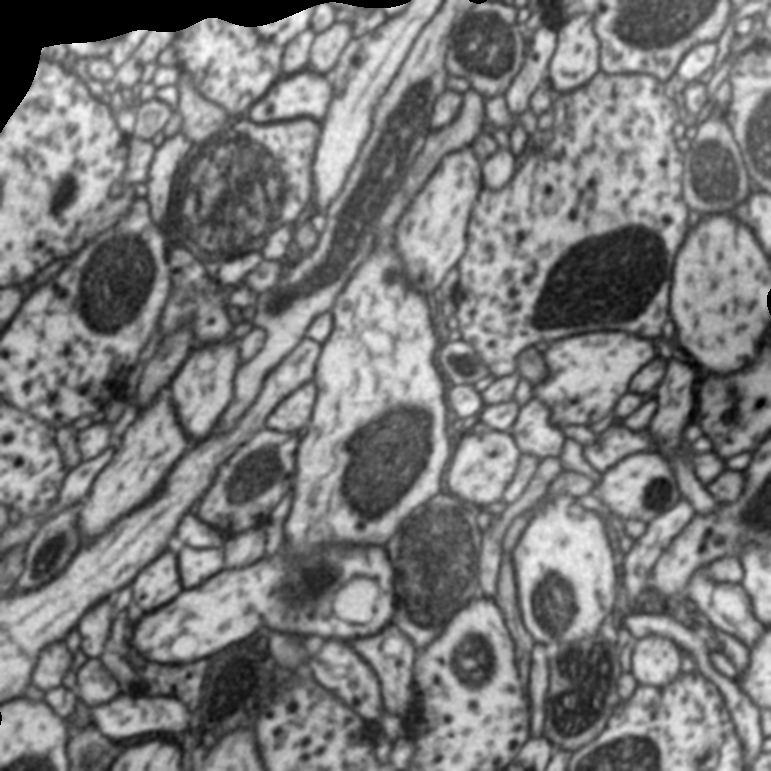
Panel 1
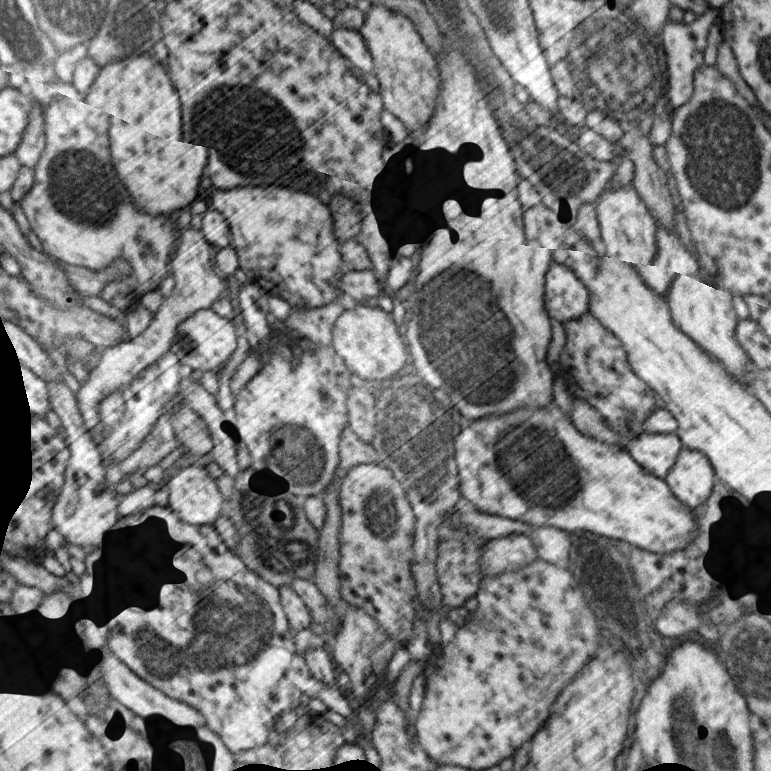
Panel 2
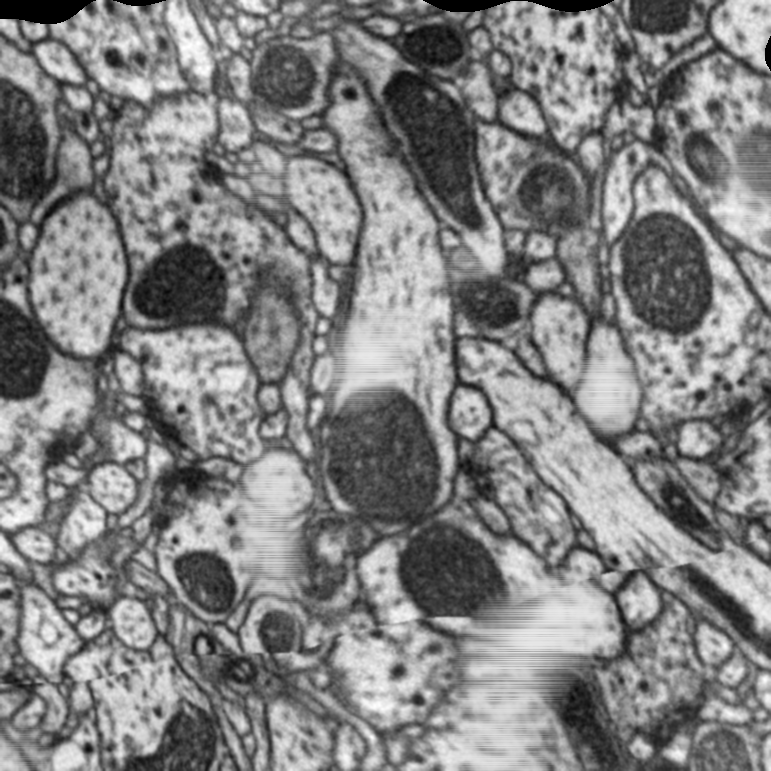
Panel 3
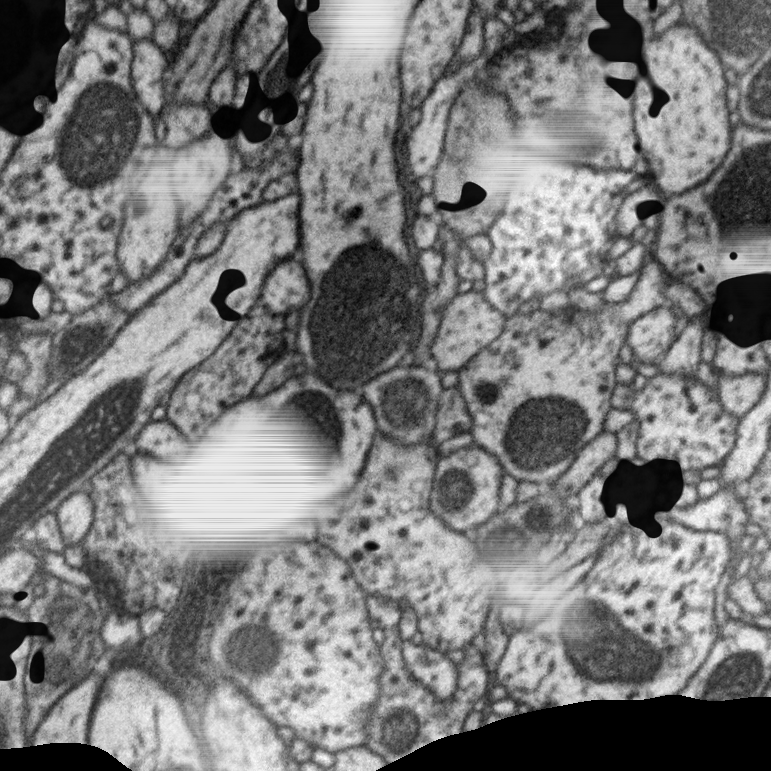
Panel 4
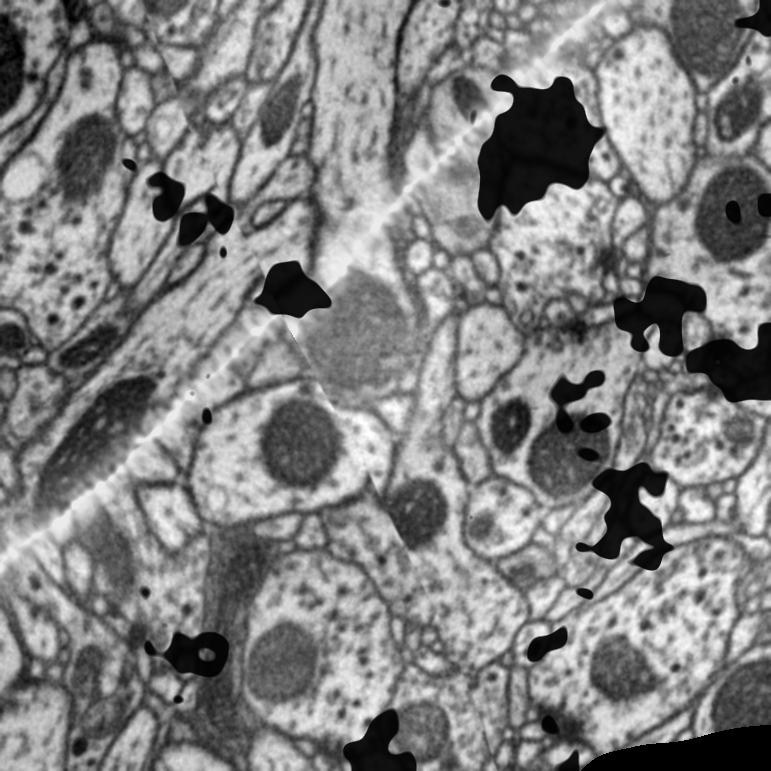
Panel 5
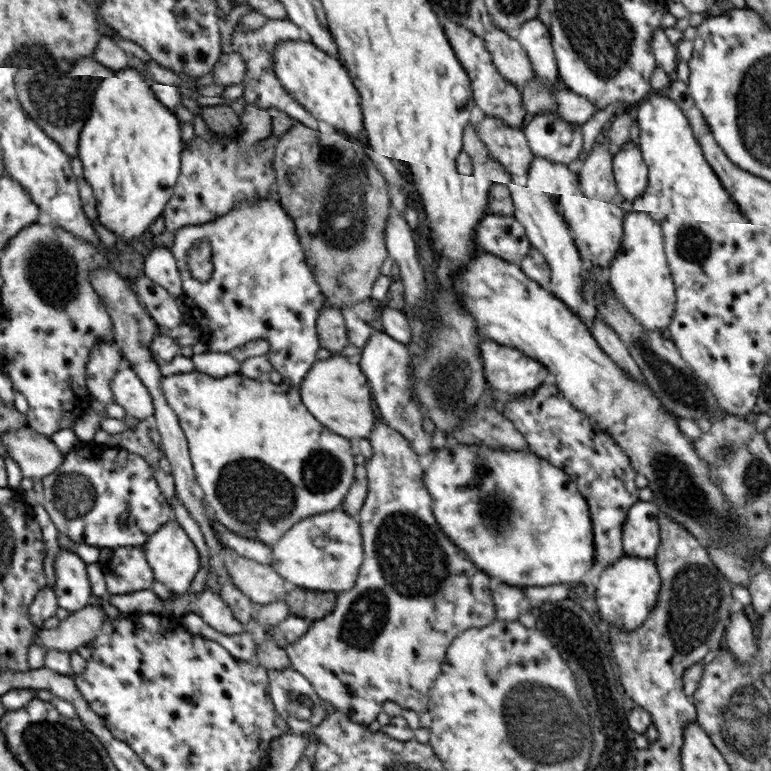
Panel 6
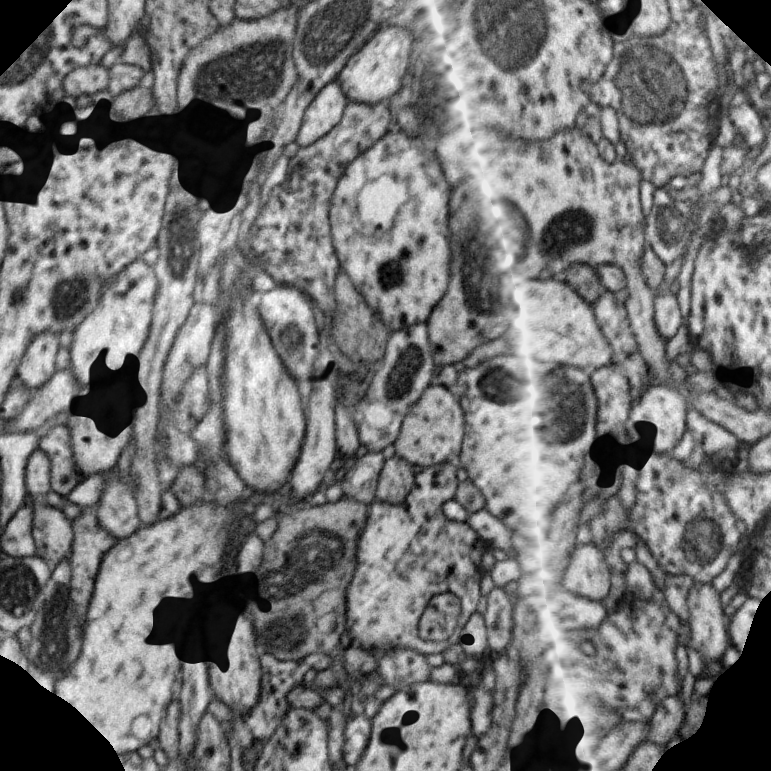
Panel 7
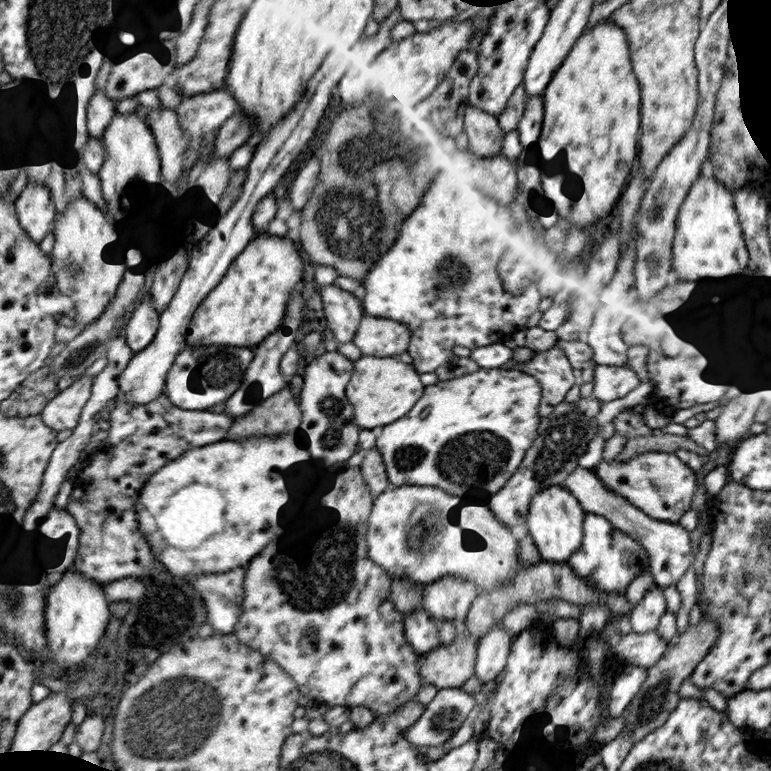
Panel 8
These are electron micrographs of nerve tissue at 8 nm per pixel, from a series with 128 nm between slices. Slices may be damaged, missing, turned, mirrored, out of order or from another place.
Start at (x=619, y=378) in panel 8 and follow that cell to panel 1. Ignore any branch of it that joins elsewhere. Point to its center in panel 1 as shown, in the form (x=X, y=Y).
(x=643, y=485)

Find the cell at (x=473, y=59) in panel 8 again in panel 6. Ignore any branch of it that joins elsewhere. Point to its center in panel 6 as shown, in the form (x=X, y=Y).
(x=262, y=89)

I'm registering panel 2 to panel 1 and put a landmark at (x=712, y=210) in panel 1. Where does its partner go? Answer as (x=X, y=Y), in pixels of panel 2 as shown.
(x=138, y=64)

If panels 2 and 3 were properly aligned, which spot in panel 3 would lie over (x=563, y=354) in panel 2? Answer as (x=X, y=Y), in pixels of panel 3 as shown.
(x=476, y=464)

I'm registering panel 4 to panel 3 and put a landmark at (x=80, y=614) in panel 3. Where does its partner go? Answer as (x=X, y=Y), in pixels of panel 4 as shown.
(x=696, y=483)

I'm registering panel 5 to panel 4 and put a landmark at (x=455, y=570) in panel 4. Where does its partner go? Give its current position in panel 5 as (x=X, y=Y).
(x=480, y=604)

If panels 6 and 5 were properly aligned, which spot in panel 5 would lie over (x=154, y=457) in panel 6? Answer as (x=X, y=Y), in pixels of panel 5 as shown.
(x=660, y=400)

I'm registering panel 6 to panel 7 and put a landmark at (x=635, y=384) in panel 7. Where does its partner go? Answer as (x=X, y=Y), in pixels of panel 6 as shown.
(x=213, y=559)

